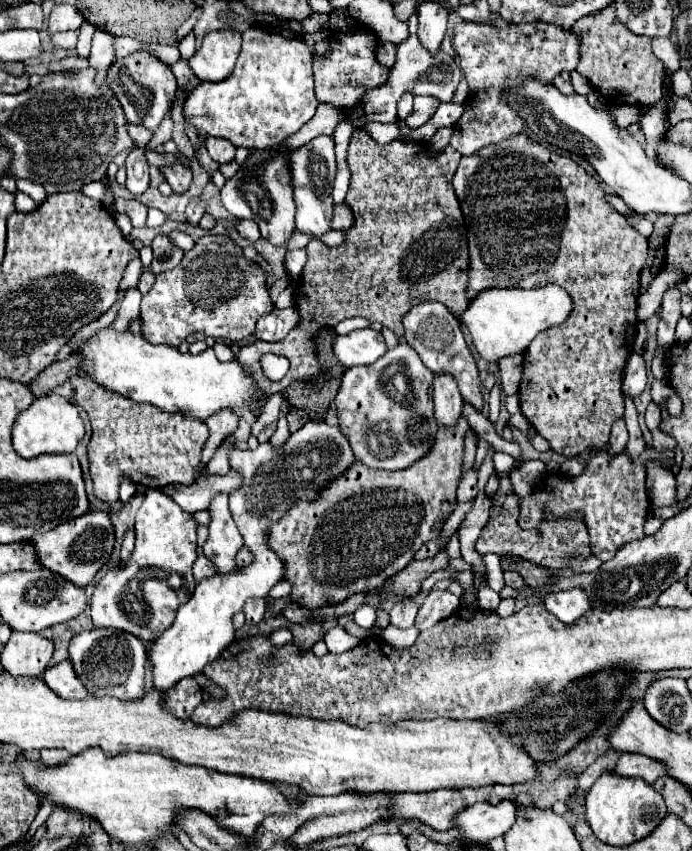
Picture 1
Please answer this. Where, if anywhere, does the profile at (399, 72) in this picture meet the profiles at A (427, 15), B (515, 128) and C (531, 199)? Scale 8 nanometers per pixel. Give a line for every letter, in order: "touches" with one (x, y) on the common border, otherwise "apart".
A: touches (425, 45)
B: touches (458, 65)
C: apart

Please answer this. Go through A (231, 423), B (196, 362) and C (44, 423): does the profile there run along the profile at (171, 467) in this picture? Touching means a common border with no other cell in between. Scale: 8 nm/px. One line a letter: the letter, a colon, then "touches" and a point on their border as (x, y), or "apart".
A: touches (206, 441)
B: touches (141, 401)
C: touches (76, 404)

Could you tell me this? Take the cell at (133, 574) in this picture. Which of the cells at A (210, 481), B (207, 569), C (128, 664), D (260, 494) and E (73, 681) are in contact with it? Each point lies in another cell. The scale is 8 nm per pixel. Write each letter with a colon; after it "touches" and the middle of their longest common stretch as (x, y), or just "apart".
A: touches (174, 501)
B: touches (191, 569)
C: touches (123, 631)
D: touches (172, 622)
E: apart

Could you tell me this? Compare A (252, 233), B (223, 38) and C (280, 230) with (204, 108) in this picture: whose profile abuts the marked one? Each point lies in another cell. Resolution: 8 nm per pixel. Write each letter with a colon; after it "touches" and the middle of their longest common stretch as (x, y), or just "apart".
A: apart
B: touches (234, 66)
C: touches (265, 147)

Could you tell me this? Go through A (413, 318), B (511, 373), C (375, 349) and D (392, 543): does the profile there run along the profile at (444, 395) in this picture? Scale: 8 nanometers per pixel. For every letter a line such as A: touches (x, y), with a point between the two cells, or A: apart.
A: touches (454, 381)
B: apart
C: apart
D: touches (450, 428)

